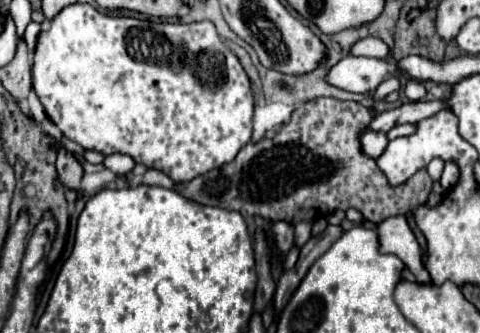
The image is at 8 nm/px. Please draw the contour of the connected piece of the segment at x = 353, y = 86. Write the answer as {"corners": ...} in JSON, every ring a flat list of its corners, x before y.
{"corners":[[345,57,329,71,329,83,353,91,353,93,367,93,375,91,375,87,387,79,389,63,383,59,371,59,371,57]]}

